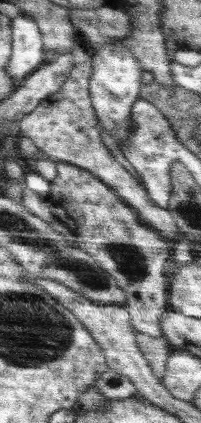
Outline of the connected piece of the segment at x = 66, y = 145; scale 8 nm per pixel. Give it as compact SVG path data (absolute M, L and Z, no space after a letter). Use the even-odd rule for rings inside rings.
M91 53L89 57L83 59L82 64L75 67L74 73L63 86L62 91L51 95L51 98L42 102L35 111L19 121L21 133L33 139L36 145L55 161L69 162L84 167L99 176L105 183L110 184L127 200L127 203L131 203L139 210L145 223L158 229L163 238L174 245L184 231L177 225L173 212L169 208L160 206L144 182L139 182L121 163L118 163L111 155L109 147L103 143L101 131L97 128L100 118L96 112L90 88L93 72L94 56Z

